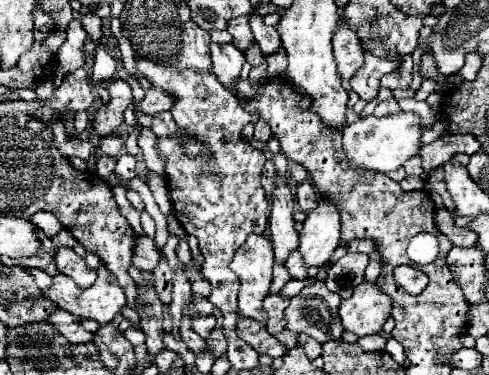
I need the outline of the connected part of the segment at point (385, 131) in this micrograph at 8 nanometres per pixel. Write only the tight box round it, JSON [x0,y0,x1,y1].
[344,111,422,173]

